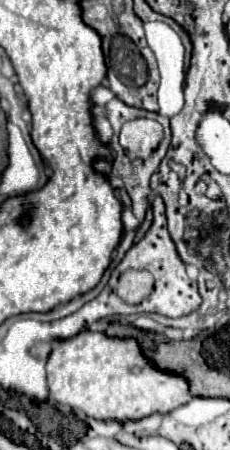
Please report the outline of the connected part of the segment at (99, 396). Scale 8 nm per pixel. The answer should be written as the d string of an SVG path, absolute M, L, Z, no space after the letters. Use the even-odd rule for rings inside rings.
M80 331L70 339L58 341L46 363L46 377L50 397L58 405L68 405L74 411L80 409L94 419L142 419L150 413L170 413L192 399L186 379L182 379L182 375L174 375L174 371L158 371L158 367L154 367L154 363L138 351L136 339L110 339L108 335L96 331Z

